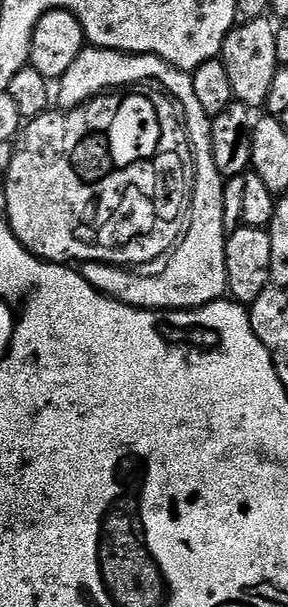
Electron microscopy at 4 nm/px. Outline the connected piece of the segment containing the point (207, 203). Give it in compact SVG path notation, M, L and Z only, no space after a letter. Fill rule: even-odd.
M86 47L70 63L69 70L58 79L54 89L54 101L61 110L72 109L76 105L99 96L105 91L120 91L125 87L140 87L143 81L159 87L175 104L182 114L182 125L186 130L186 141L192 144L192 157L196 160L194 169L194 192L186 209L186 224L178 244L167 254L161 273L149 277L139 277L139 272L129 271L119 265L107 265L105 261L86 261L78 272L90 287L94 287L107 297L114 298L136 309L197 309L212 301L221 300L228 293L226 279L226 243L224 228L224 182L218 167L214 167L214 157L210 147L212 122L194 95L192 73L174 67L154 55L145 53L123 53L113 49ZM123 85L128 85L124 86ZM188 221L188 225L187 225ZM168 261L168 262L167 262Z

